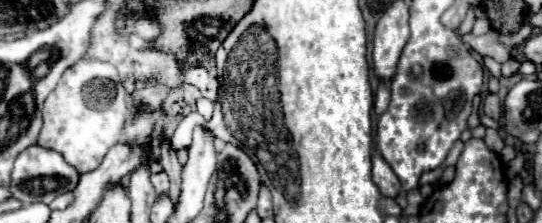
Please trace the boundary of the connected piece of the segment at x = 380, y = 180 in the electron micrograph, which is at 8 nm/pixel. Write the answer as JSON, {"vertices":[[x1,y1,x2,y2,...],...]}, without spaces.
{"vertices":[[374,154,372,160,372,180,386,198,394,200,402,192,402,184,398,182,398,176,392,172,392,168,384,162,380,154]]}

